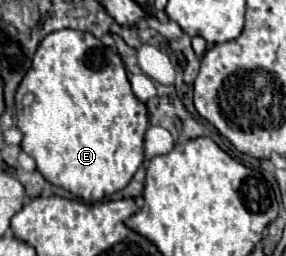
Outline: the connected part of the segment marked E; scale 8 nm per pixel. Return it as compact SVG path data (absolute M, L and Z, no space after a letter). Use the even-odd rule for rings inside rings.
M57 30L57 32L51 32L49 36L43 38L43 42L39 44L37 52L35 52L35 58L33 58L33 66L31 70L25 74L19 90L17 90L17 128L21 130L23 134L23 140L21 148L27 154L31 154L37 162L37 170L45 176L47 182L55 184L55 186L61 186L69 192L73 192L75 196L83 198L85 202L97 202L105 196L111 196L113 192L119 192L121 188L125 188L133 174L137 172L137 168L143 164L145 160L145 154L143 154L143 138L145 138L145 132L147 132L147 126L149 126L149 116L147 116L147 106L133 94L131 90L131 84L129 84L129 78L127 78L127 70L123 66L123 60L119 56L117 50L111 50L109 46L105 46L99 38L95 38L93 34L87 34L87 32L79 32L79 30ZM31 93L35 96L35 102L31 104L31 108L25 108L22 104L22 99L25 94Z

